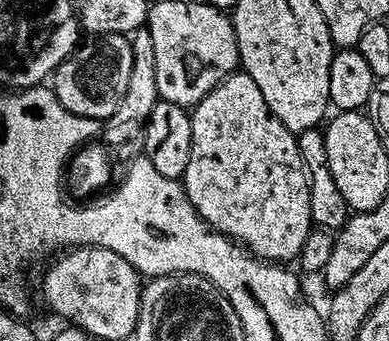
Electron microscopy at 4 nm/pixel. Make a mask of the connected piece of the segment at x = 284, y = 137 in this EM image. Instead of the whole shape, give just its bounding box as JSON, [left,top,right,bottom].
[180,73,312,265]

